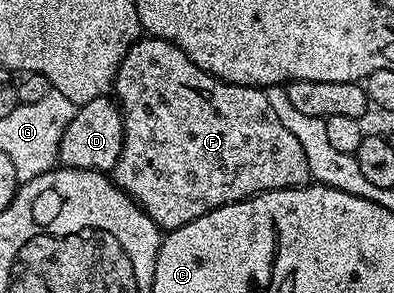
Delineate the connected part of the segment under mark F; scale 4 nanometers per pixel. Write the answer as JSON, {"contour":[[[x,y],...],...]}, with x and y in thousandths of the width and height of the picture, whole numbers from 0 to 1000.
{"contour":[[[358,130],[330,157],[320,198],[310,198],[294,242],[289,341],[302,358],[312,396],[315,495],[294,570],[284,577],[279,597],[292,614],[297,642],[322,655],[411,785],[459,778],[472,771],[472,758],[492,758],[492,744],[503,744],[533,717],[553,717],[563,703],[607,683],[627,683],[632,669],[690,655],[701,642],[756,642],[784,625],[777,512],[766,512],[756,471],[746,471],[746,457],[736,457],[736,444],[726,444],[726,430],[716,430],[716,416],[706,416],[706,389],[695,389],[695,372],[685,362],[678,311],[660,294],[586,287],[548,259],[536,259],[530,246],[503,229],[459,164],[431,143],[393,130]]]}

